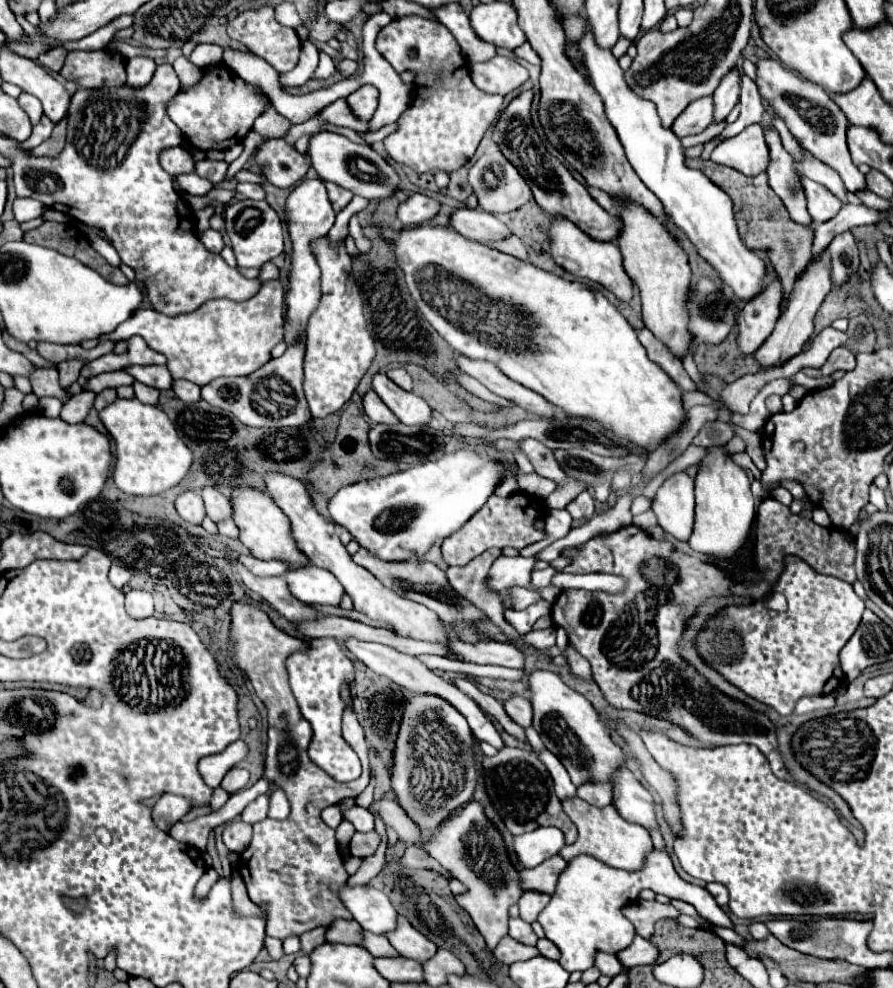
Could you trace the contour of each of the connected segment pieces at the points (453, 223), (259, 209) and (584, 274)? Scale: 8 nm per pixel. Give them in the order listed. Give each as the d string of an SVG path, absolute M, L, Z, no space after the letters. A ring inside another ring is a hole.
M453 208L449 216L449 226L457 230L461 236L481 244L501 240L509 234L507 226L499 222L493 214L481 210L469 210L469 208Z
M239 200L231 202L225 208L225 228L231 238L231 246L225 246L221 250L221 256L227 260L231 266L245 266L245 268L261 268L265 262L273 260L283 252L283 226L277 216L277 212L265 202L257 200ZM235 252L235 254L233 254ZM237 256L237 260L235 260Z
M565 218L551 220L549 236L551 236L553 258L561 268L565 268L567 272L571 272L577 278L587 278L587 280L593 280L593 282L605 286L609 292L613 292L623 302L631 302L633 282L627 276L627 272L623 270L623 256L621 256L617 244L597 242L597 240L589 238L587 234L583 234L573 222L567 222Z

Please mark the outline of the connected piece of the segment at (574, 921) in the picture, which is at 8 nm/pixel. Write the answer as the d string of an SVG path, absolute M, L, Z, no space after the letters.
M653 850L647 856L647 862L641 870L637 872L627 872L627 870L615 870L593 856L577 856L567 864L567 870L559 876L557 890L551 896L551 902L547 908L541 910L539 914L539 924L545 930L545 936L561 950L561 960L559 964L565 966L569 972L575 970L587 970L593 966L595 956L599 952L605 954L619 954L619 950L625 950L633 938L635 938L635 928L631 922L623 918L623 908L631 902L637 900L637 894L641 890L655 890L657 894L665 894L669 898L677 898L683 902L689 902L695 906L695 910L713 926L723 926L723 928L733 928L733 922L727 912L711 898L711 894L699 886L685 882L677 872L671 862L671 858L665 852Z

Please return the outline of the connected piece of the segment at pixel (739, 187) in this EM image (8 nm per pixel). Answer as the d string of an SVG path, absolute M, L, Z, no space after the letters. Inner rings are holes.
M687 158L687 166L703 170L711 182L715 182L731 200L733 200L733 210L735 210L735 222L739 236L743 238L745 246L751 250L763 250L769 254L771 264L775 266L779 278L785 284L785 300L793 288L795 278L807 268L811 260L811 246L813 246L813 236L815 230L813 226L799 226L797 222L791 222L791 216L787 214L787 208L783 202L779 202L779 196L771 190L767 182L767 174L759 176L745 176L733 168L715 164L711 160L701 160L701 158Z

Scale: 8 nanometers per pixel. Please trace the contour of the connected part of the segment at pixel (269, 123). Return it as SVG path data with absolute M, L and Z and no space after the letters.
M267 100L265 102L265 112L255 120L255 130L259 132L259 134L263 134L263 136L269 136L269 138L281 138L287 130L289 130L289 126L291 126L291 122L285 118L285 116L281 116L275 108L273 108L273 104Z

